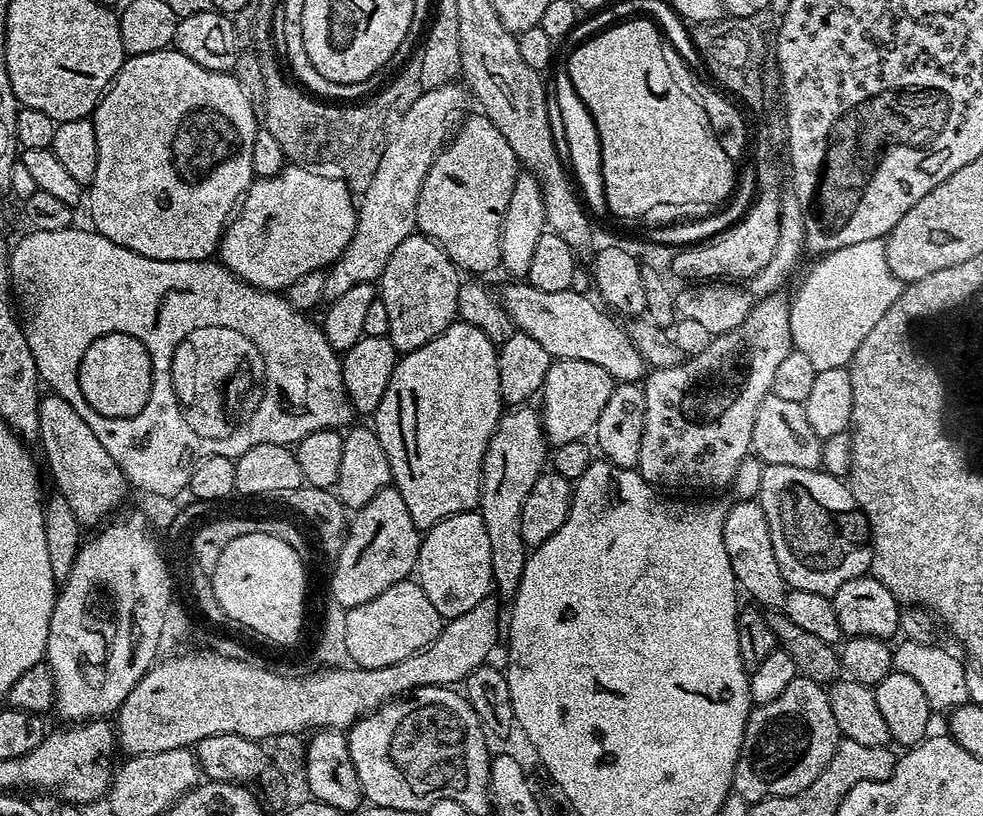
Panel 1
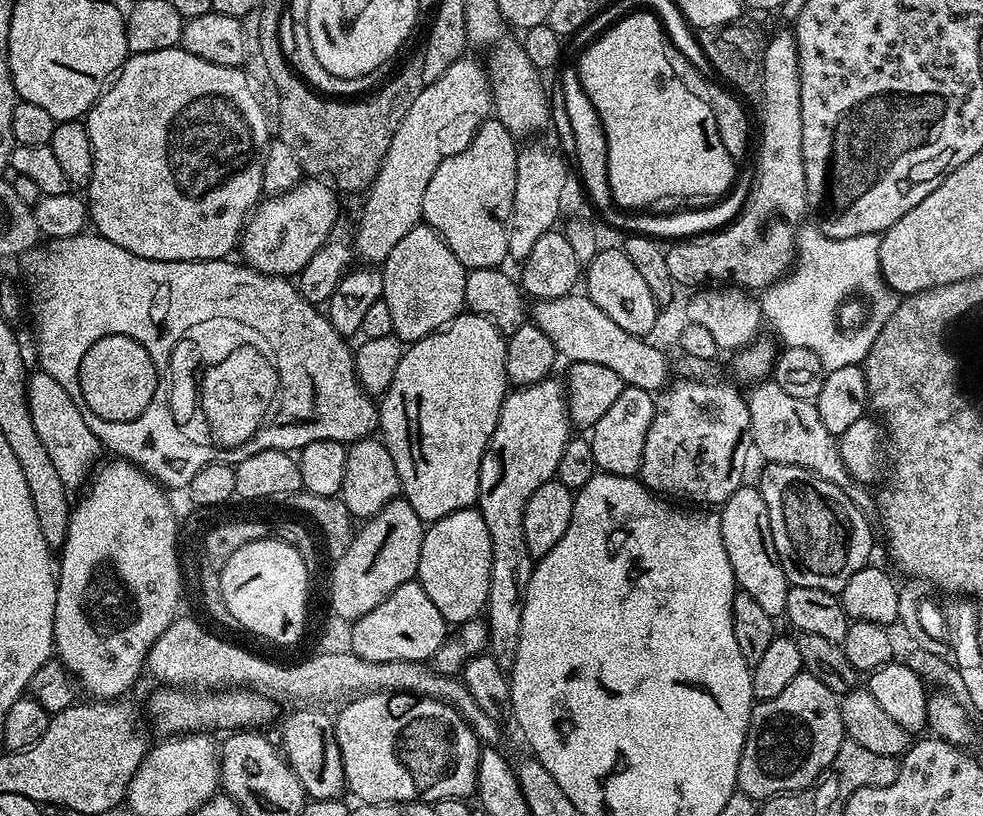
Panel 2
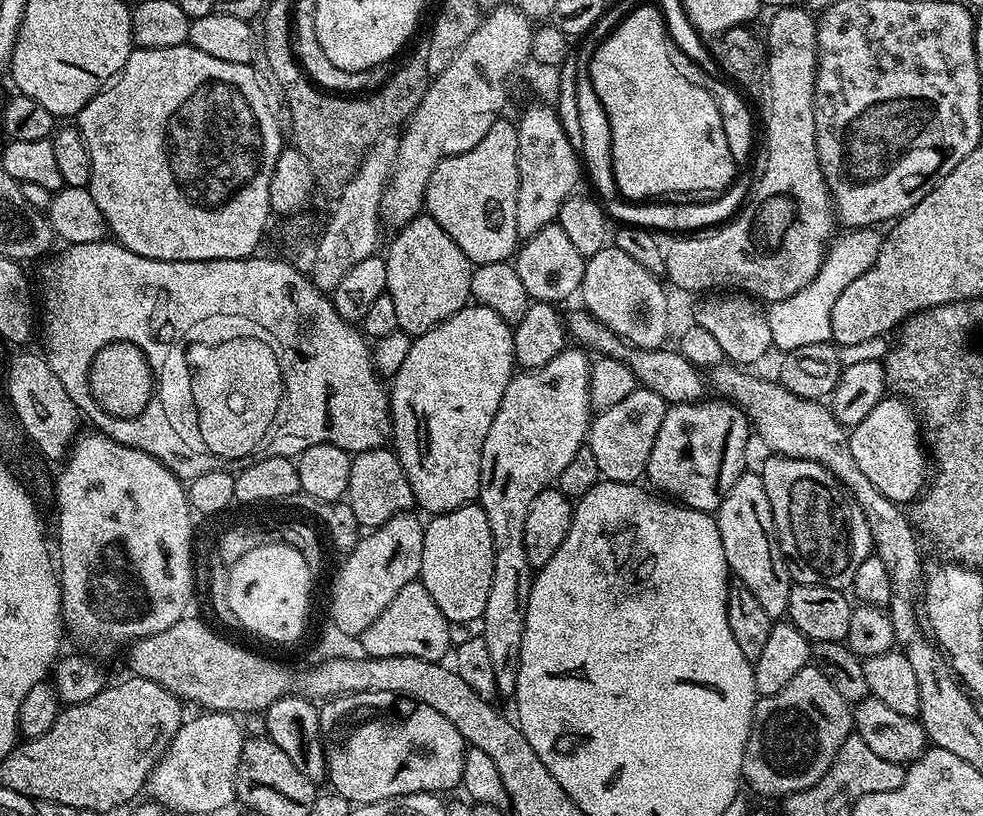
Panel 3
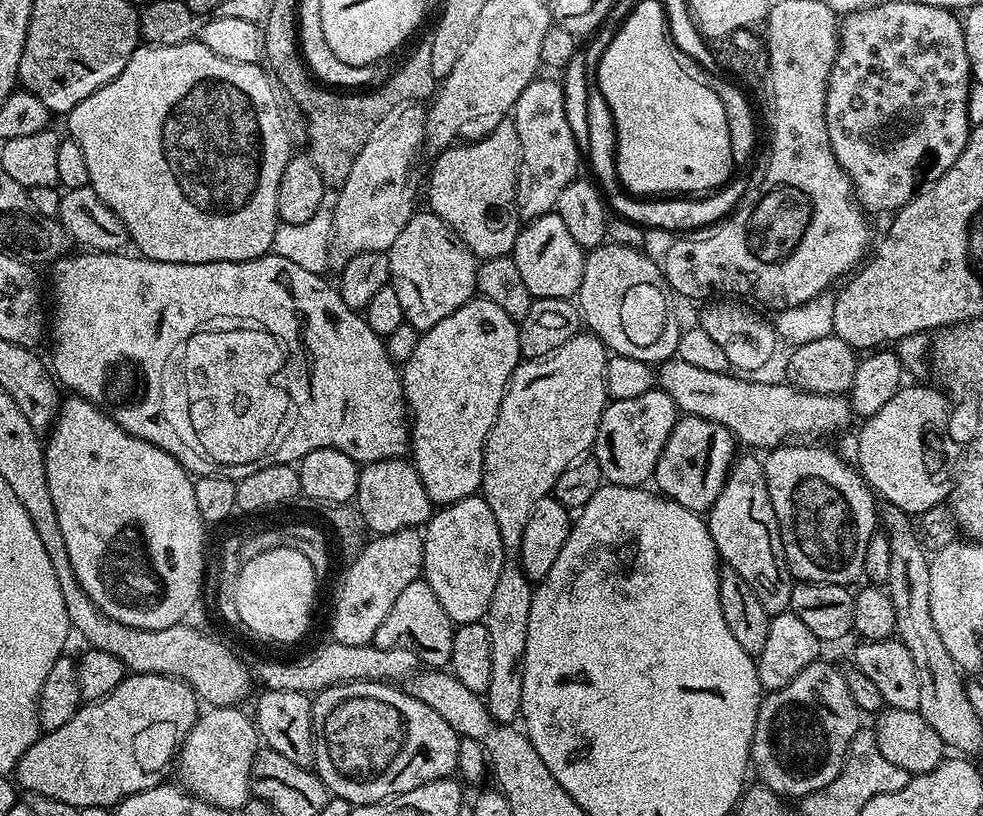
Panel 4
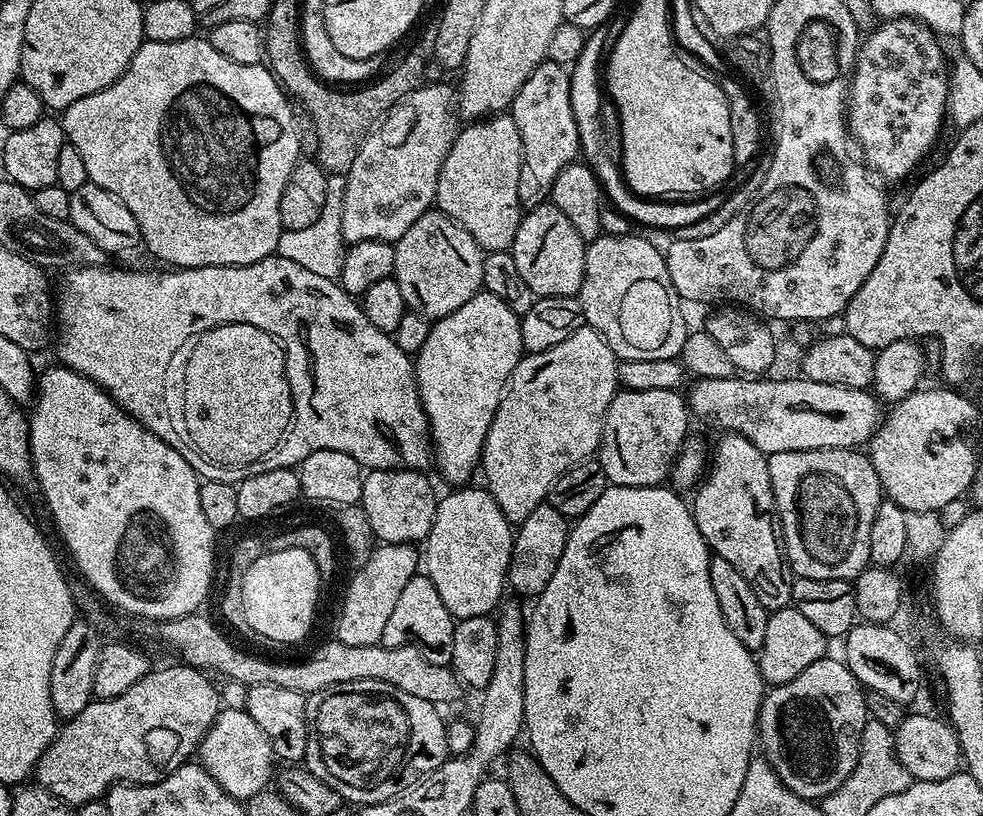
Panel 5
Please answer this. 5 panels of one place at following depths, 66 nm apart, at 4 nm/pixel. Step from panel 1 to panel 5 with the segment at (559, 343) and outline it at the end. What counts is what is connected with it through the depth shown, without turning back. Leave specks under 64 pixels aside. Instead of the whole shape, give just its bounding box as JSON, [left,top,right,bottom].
[686,374,882,457]

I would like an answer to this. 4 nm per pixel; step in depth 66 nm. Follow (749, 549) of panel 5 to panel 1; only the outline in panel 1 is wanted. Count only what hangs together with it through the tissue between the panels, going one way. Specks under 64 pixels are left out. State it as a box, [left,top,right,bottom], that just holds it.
[724,498,790,609]

